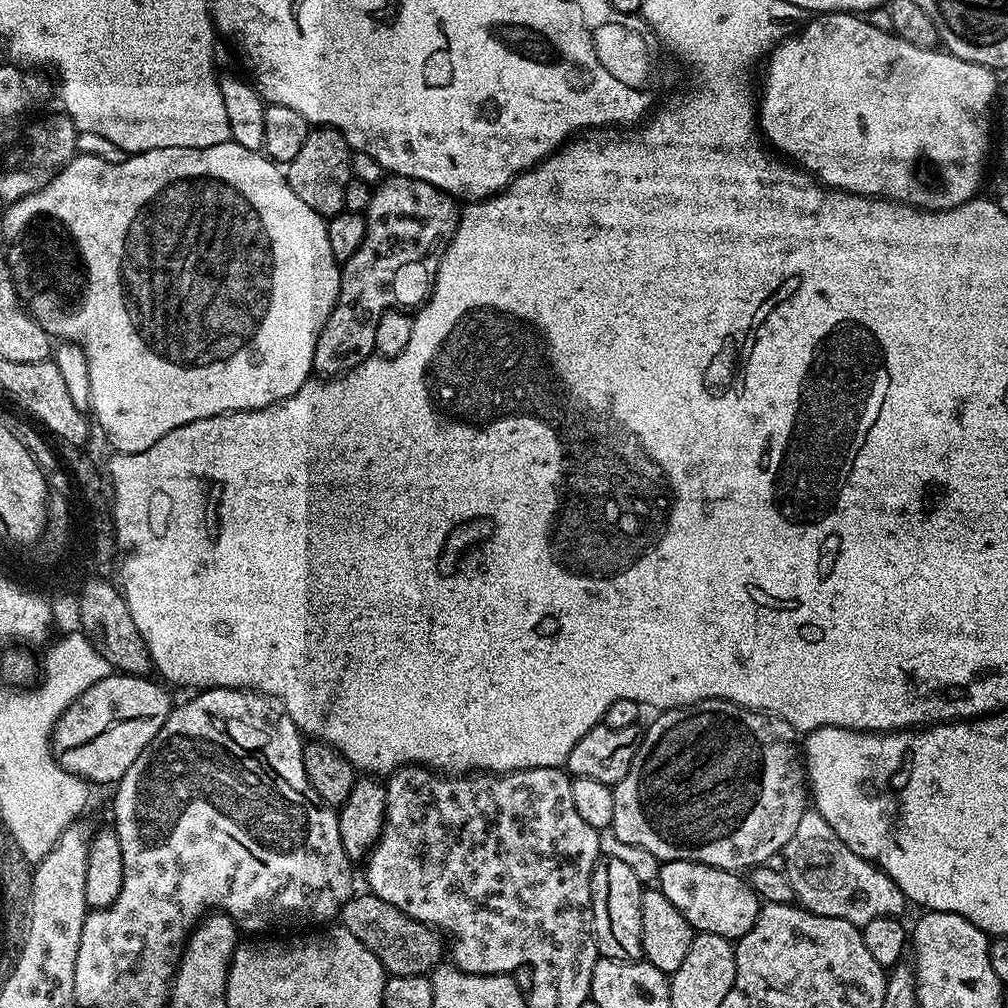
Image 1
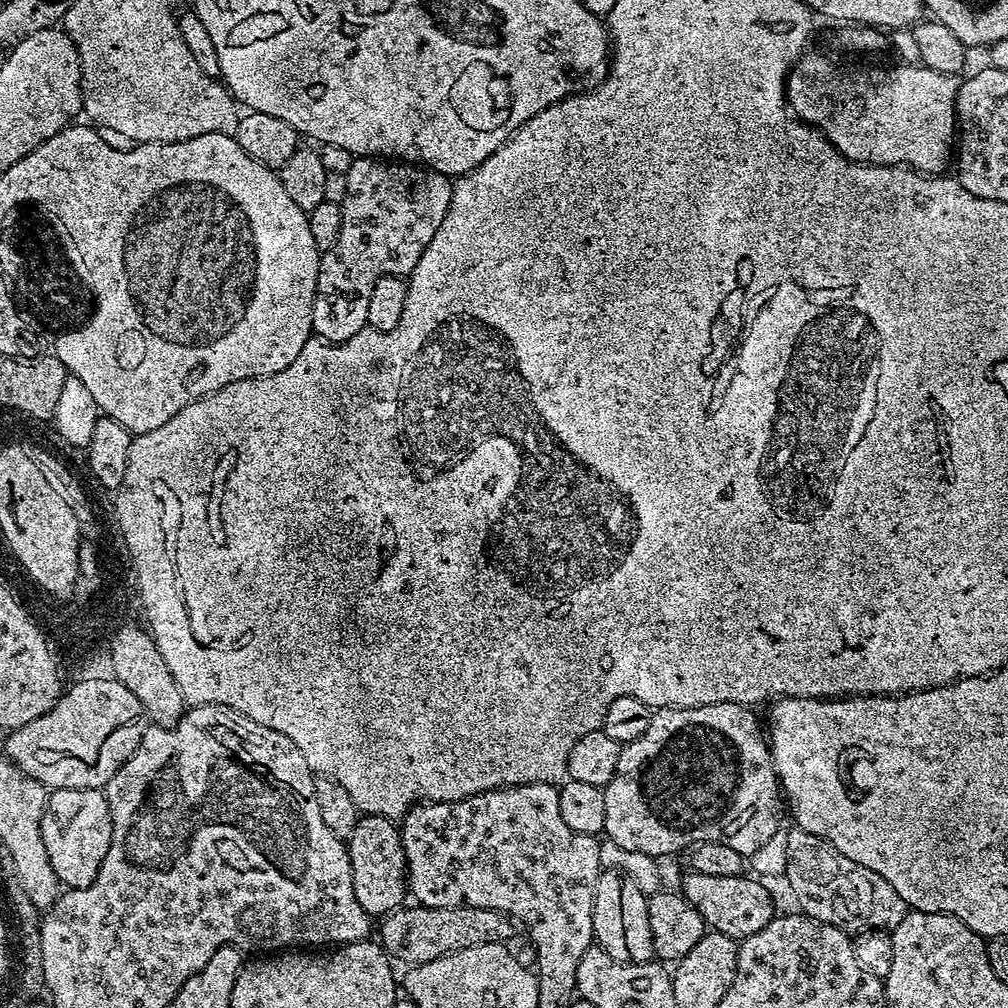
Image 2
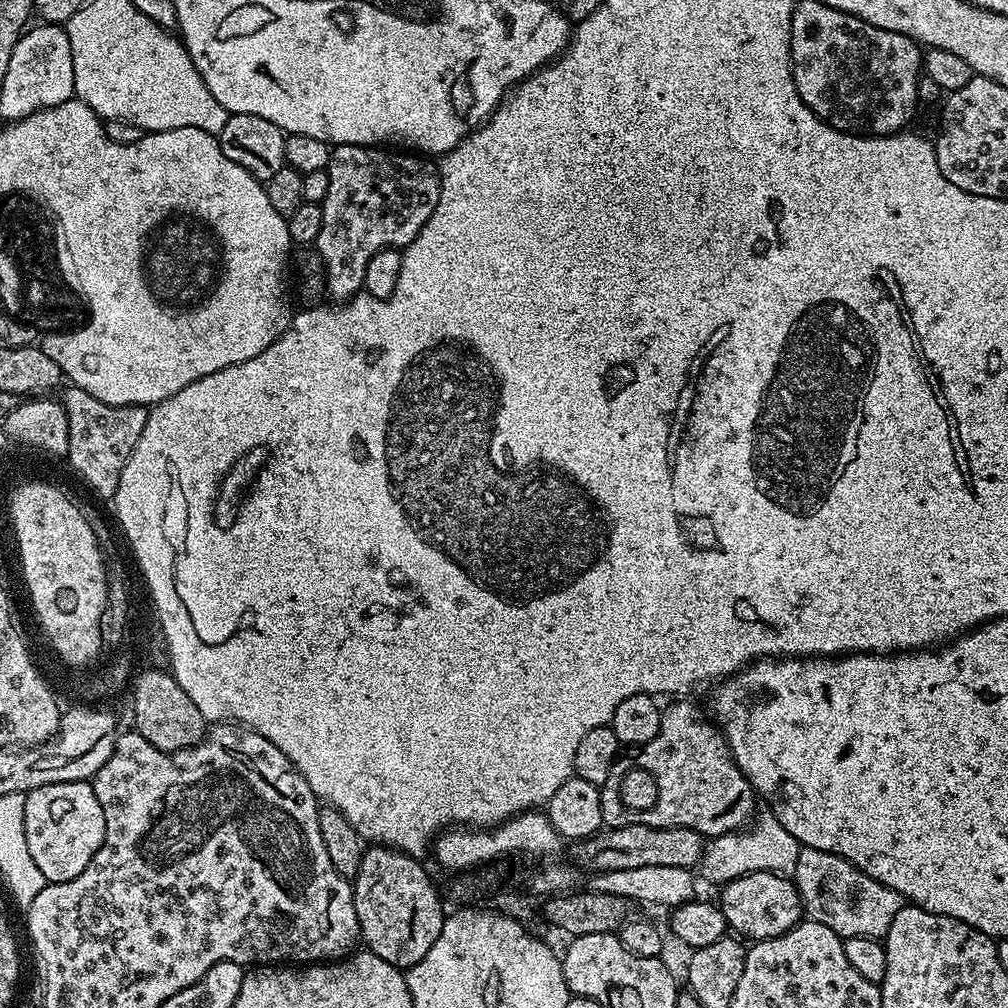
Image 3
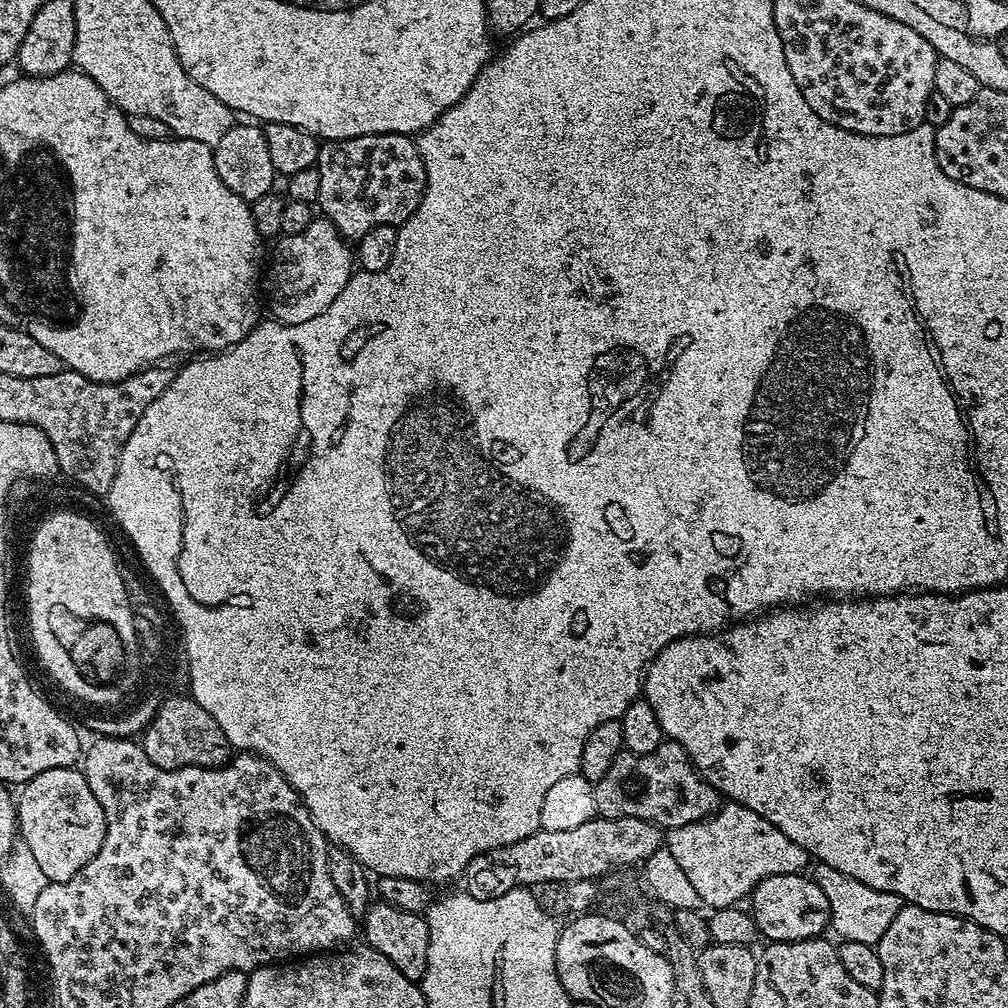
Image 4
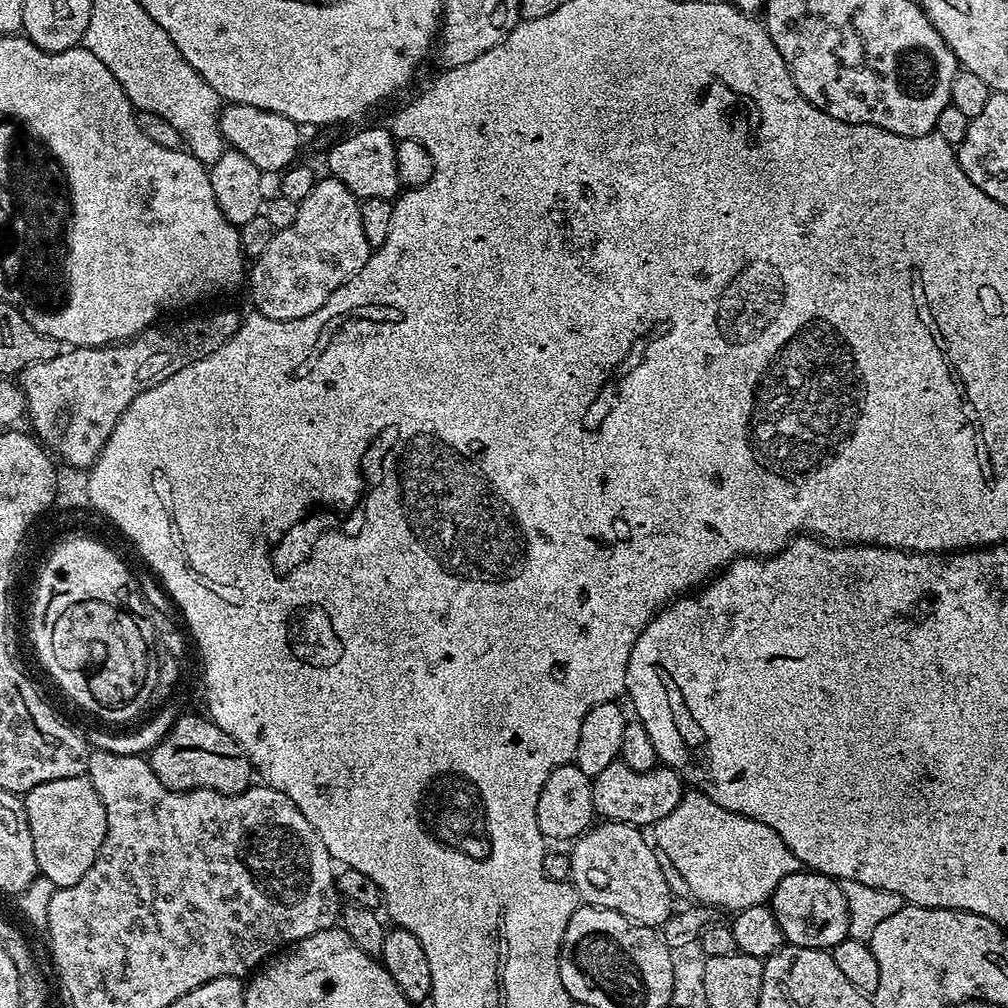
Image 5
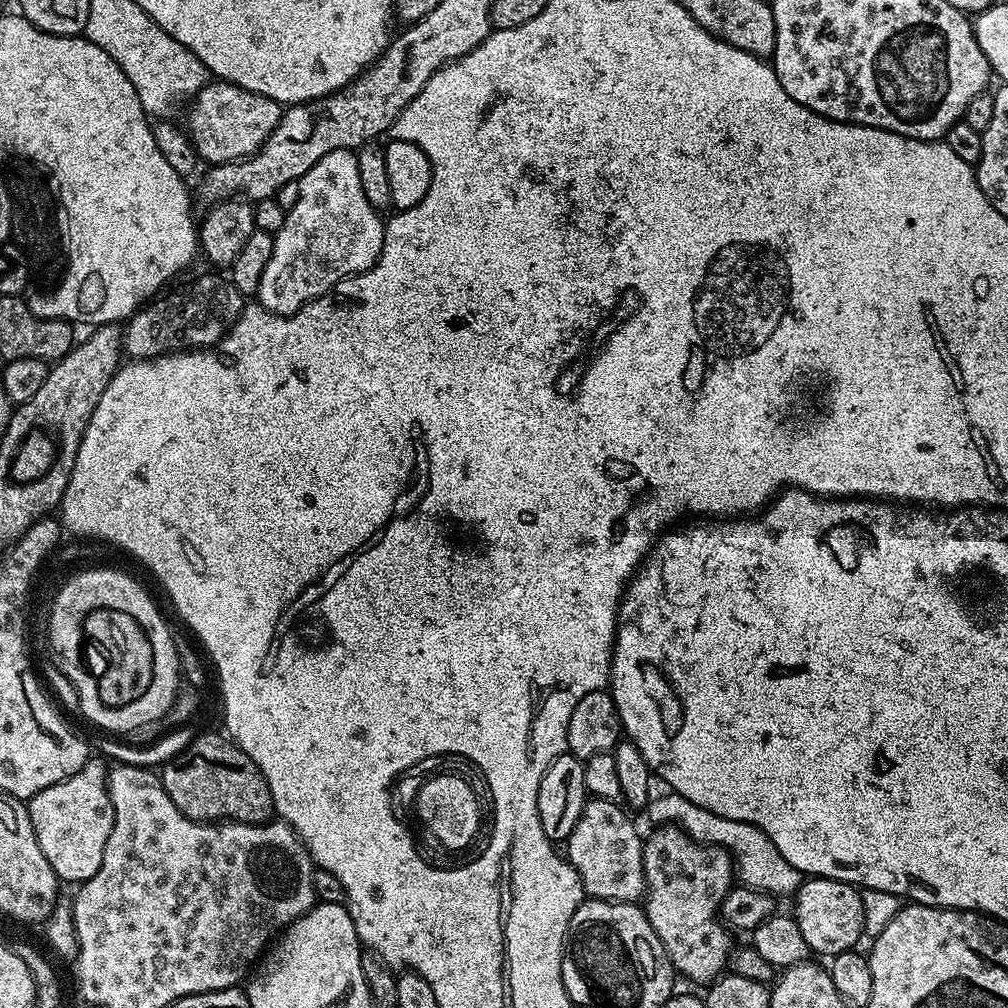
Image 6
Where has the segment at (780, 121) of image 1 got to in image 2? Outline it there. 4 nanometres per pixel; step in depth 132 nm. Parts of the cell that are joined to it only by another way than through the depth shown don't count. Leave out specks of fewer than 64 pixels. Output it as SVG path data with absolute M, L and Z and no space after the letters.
M809 51L792 65L786 91L792 115L817 128L822 135L848 160L856 164L903 164L921 174L940 174L949 167L954 156L956 127L955 76L938 74L934 70L914 64L900 64L888 68L880 77L872 72L843 72L828 56Z

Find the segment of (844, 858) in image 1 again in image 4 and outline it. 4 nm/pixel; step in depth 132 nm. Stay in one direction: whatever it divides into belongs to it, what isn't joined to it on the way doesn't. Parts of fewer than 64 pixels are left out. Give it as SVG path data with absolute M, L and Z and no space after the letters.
M817 863L815 867L814 878L818 886L822 886L822 894L826 894L826 902L829 903L831 931L836 931L841 941L866 942L874 946L898 915L902 907L900 896L886 890L874 890L874 886L866 886L866 882L858 882L858 878L850 878L850 874L842 874L842 870L834 870L834 866Z

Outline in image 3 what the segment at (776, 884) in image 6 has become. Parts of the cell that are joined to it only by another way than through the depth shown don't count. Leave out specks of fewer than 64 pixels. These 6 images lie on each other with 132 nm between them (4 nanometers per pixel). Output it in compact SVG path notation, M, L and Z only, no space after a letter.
M771 811L764 812L764 814L759 813L751 823L750 832L748 832L749 830L730 832L713 837L705 843L703 858L698 865L698 872L702 880L704 878L716 884L715 886L722 886L733 881L734 878L745 876L748 873L774 872L780 875L792 875L802 845L778 822Z

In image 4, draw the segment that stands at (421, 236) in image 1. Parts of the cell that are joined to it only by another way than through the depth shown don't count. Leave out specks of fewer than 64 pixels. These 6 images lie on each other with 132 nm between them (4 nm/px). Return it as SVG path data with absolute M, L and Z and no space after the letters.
M359 135L358 138L329 140L325 141L319 150L318 158L314 167L318 170L319 189L318 189L318 208L322 211L323 219L329 220L344 235L344 239L349 242L355 242L362 238L362 234L366 234L366 230L374 230L374 226L386 226L387 224L401 225L414 214L414 210L418 210L418 202L422 202L422 194L426 190L426 166L422 162L420 152L416 148L415 141L406 135Z

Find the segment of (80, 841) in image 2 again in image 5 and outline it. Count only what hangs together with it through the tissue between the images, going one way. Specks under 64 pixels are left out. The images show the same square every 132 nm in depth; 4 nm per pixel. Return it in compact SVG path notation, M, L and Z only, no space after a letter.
M87 775L58 778L54 782L42 782L42 786L34 786L23 797L23 802L26 818L30 822L30 838L34 838L37 873L50 878L56 889L74 886L74 882L79 882L82 874L86 874L86 870L94 866L94 858L98 858L102 838L106 838L106 806L102 806L98 790L94 790Z

